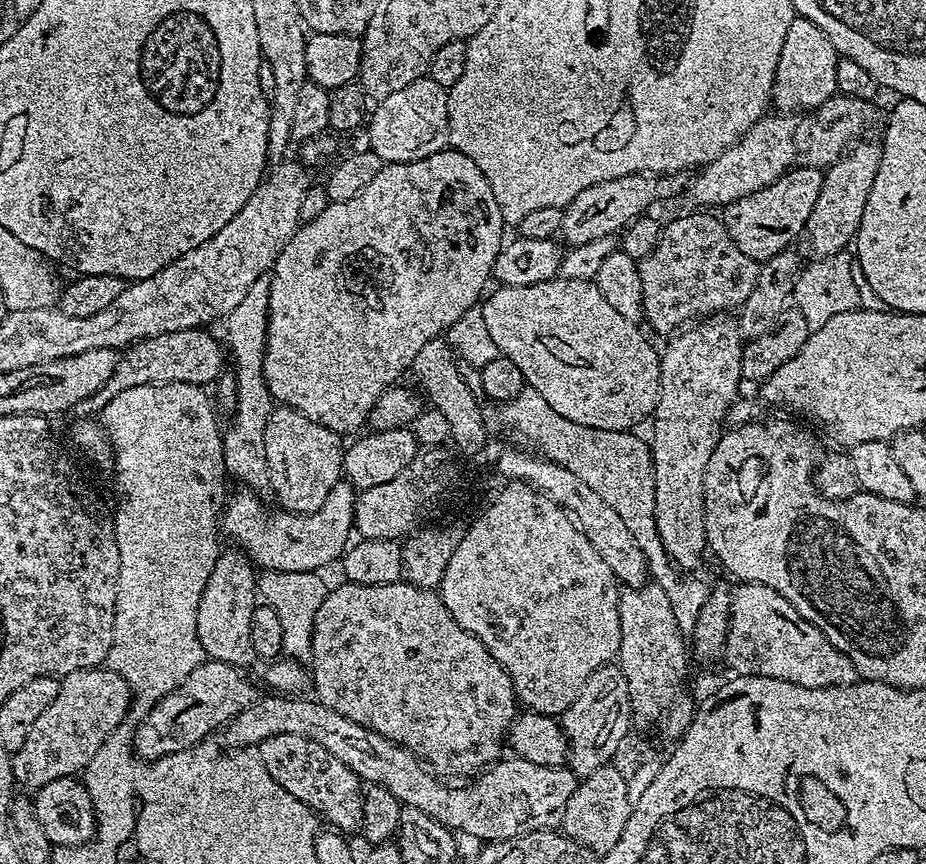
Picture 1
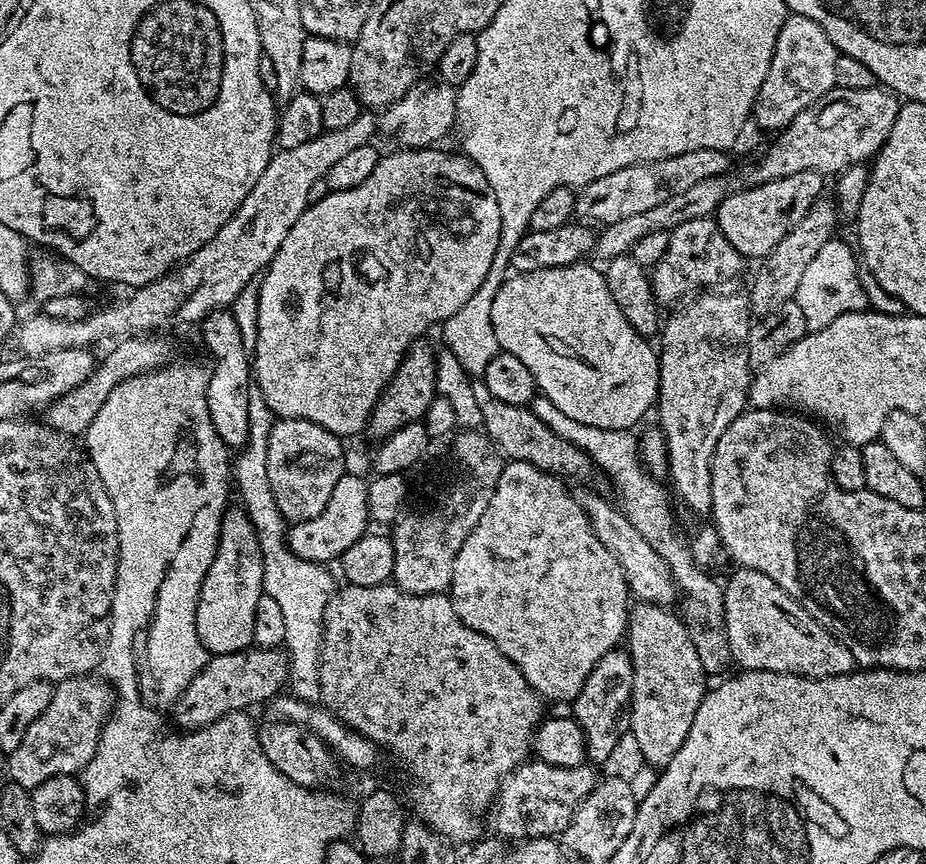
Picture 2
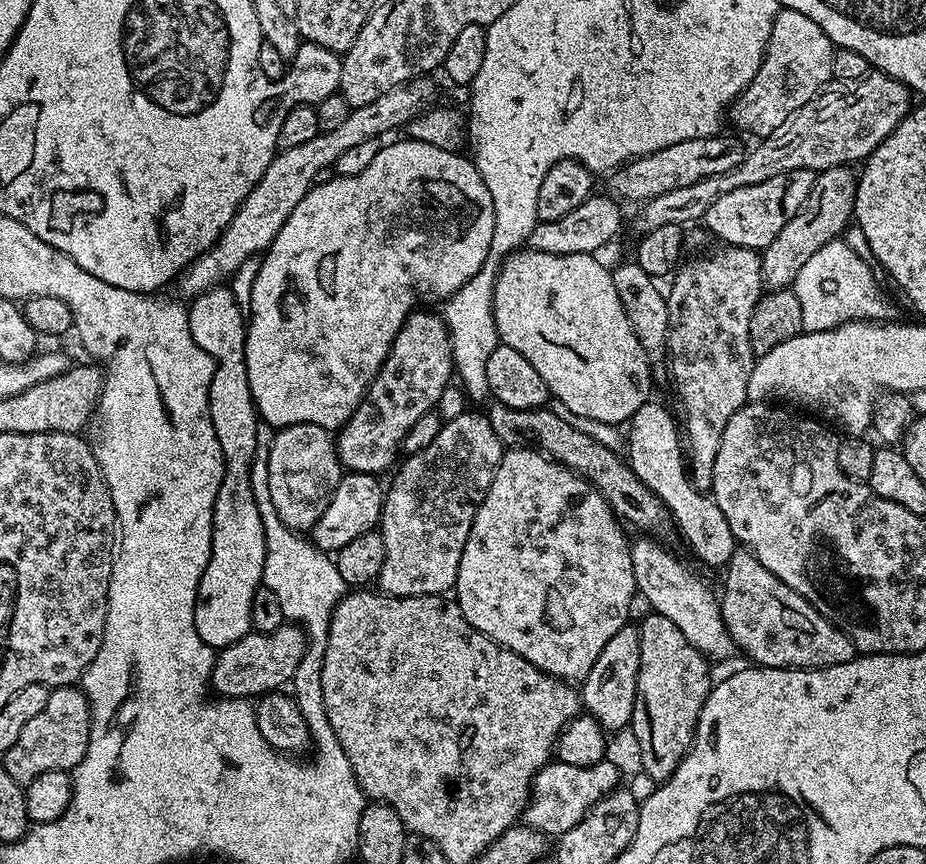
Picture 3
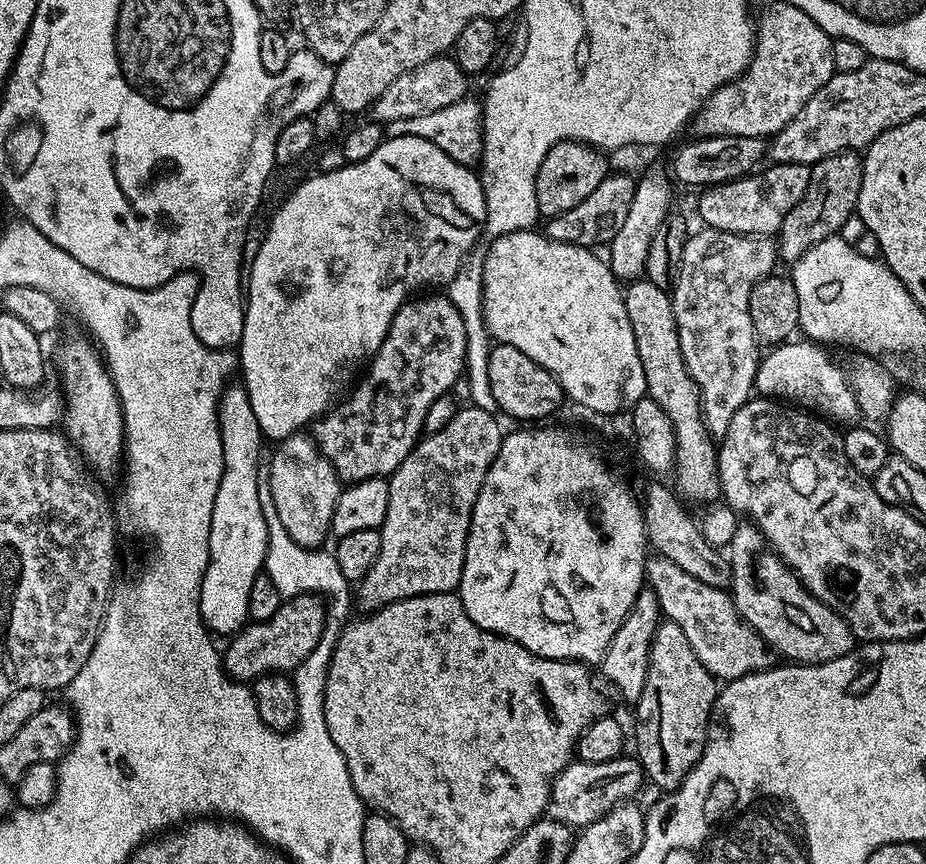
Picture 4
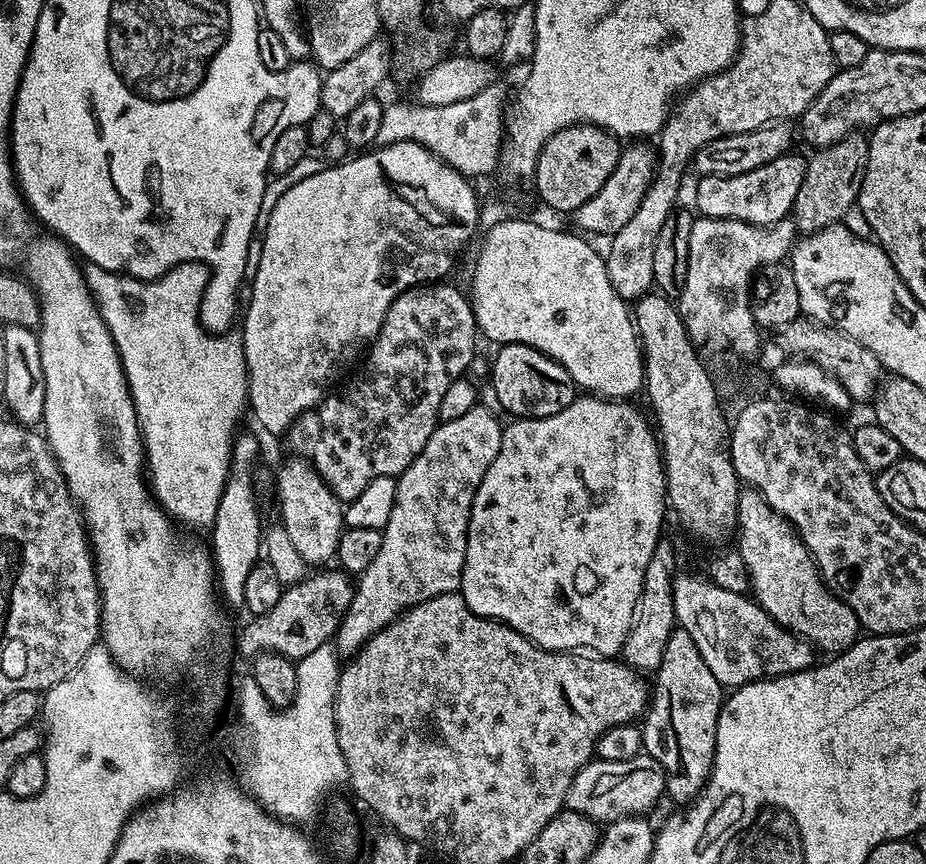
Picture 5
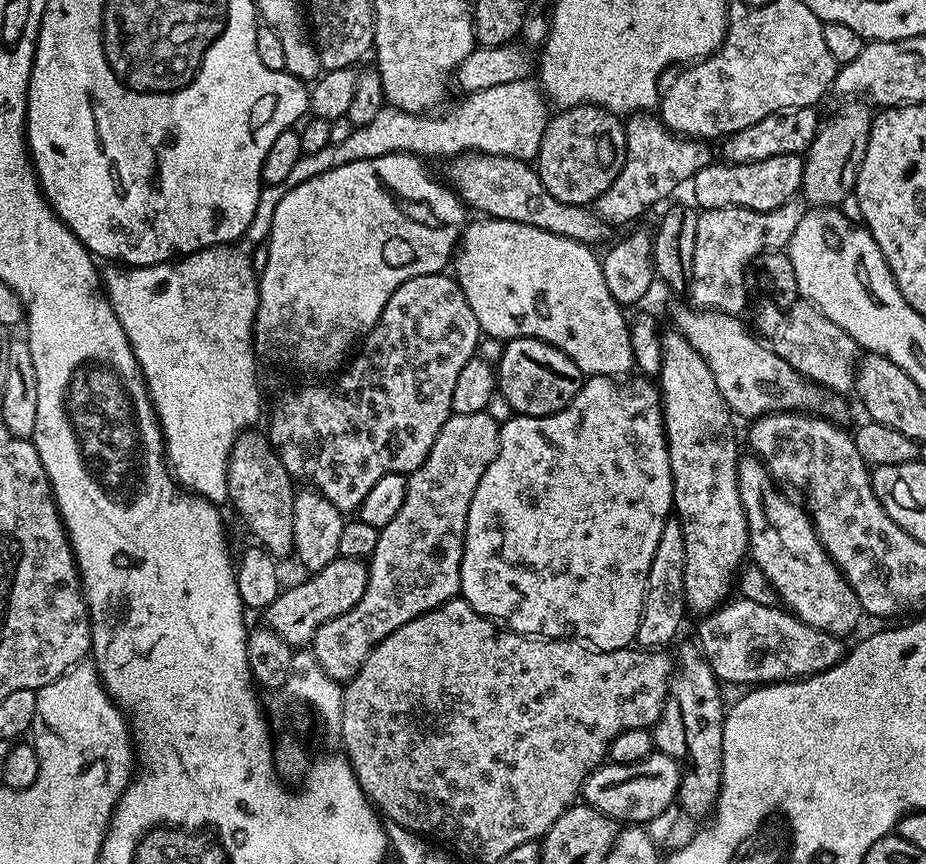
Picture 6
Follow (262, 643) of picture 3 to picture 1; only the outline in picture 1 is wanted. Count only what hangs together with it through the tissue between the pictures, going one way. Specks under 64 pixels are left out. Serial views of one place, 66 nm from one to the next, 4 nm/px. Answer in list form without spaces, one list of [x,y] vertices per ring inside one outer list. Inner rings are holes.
[[[205,659],[170,694],[163,696],[135,727],[132,747],[135,755],[145,762],[160,760],[175,752],[203,744],[212,731],[223,729],[242,710],[258,699],[258,691],[245,673],[232,664]]]

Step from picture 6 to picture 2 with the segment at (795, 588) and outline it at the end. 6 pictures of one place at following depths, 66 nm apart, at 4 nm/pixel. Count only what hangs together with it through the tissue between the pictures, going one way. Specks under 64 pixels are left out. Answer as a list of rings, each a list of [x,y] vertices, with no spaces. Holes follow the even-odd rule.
[[[737,567],[736,573],[727,581],[723,581],[724,589],[724,611],[722,613],[722,627],[724,637],[728,639],[731,663],[737,664],[737,669],[749,672],[777,672],[778,674],[794,674],[795,676],[809,676],[810,678],[830,678],[831,676],[841,676],[853,671],[857,667],[855,658],[826,631],[823,626],[813,618],[803,606],[774,578],[766,578],[758,570]]]

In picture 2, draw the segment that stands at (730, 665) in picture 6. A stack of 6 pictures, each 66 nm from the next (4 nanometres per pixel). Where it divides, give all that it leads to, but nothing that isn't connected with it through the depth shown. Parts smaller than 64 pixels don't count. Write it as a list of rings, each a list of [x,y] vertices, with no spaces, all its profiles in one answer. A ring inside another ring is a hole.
[[[596,492],[579,493],[578,499],[592,523],[592,532],[618,558],[618,566],[622,566],[622,574],[628,583],[629,593],[637,601],[646,604],[658,604],[661,606],[672,606],[678,600],[678,589],[674,578],[670,574],[670,566],[662,562],[662,558],[650,547],[650,542],[630,526],[630,522],[624,517],[624,513],[611,499],[603,500]]]

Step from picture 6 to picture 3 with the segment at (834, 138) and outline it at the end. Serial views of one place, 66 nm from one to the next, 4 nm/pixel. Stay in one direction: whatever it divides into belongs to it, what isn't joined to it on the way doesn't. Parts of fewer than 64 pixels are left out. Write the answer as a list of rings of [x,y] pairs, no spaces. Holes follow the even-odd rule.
[[[836,165],[816,172],[810,198],[806,198],[798,214],[794,214],[794,218],[790,218],[790,222],[782,226],[782,234],[778,234],[778,238],[774,238],[770,246],[762,249],[760,269],[765,289],[775,290],[795,285],[798,274],[802,271],[802,266],[806,266],[808,259],[818,254],[818,250],[822,250],[822,246],[826,246],[831,240],[845,235],[844,227],[848,220],[850,224],[856,211],[858,176],[855,171],[852,173],[852,170],[845,165]]]

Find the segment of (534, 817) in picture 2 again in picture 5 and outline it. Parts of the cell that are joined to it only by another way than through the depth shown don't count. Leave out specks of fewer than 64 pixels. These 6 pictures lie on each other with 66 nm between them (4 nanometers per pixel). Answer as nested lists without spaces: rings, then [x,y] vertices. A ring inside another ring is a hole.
[[[641,754],[626,762],[593,758],[578,770],[568,790],[567,807],[593,822],[621,820],[623,816],[644,816],[665,795],[664,771],[654,758]]]

